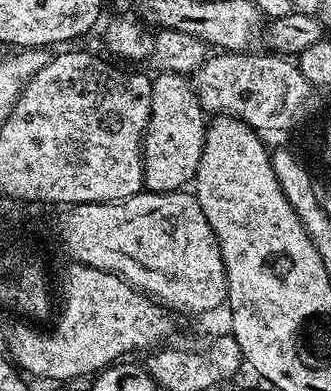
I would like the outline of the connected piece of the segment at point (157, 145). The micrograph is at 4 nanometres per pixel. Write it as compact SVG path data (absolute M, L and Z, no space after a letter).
M160 72L152 78L150 96L150 120L144 133L144 190L153 194L165 194L171 190L183 191L184 186L196 177L196 169L202 160L206 113L200 106L199 96L193 89L193 83L185 75Z

